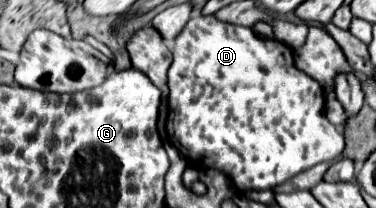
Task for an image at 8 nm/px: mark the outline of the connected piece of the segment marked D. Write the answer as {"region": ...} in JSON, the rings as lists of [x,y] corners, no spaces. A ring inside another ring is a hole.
{"region":[[[194,16],[186,28],[180,32],[180,36],[176,38],[174,44],[174,60],[172,66],[168,68],[168,86],[170,86],[170,112],[168,112],[168,136],[172,146],[182,154],[182,158],[192,166],[192,168],[214,168],[218,172],[222,172],[224,176],[228,176],[234,184],[234,188],[238,192],[248,192],[248,190],[272,190],[284,182],[288,182],[292,176],[312,168],[314,164],[320,164],[324,160],[336,160],[342,156],[344,150],[344,136],[342,132],[332,126],[328,122],[328,118],[324,116],[324,88],[312,80],[308,74],[300,72],[294,66],[294,54],[288,46],[284,46],[278,40],[268,40],[268,38],[258,38],[250,28],[246,26],[236,26],[236,24],[228,24],[222,22],[214,16]]]}

